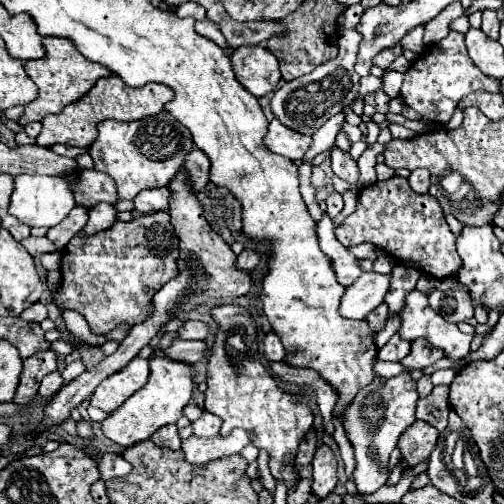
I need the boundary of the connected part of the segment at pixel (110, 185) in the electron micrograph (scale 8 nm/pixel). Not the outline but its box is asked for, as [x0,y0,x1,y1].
[68,169,118,207]

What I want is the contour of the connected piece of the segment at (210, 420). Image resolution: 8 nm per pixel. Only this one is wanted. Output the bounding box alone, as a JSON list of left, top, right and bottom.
[192,411,222,437]

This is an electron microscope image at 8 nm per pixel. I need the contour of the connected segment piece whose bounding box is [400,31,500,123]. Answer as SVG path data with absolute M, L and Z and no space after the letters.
M450 31L448 37L428 47L426 53L422 53L410 65L410 69L404 73L404 85L400 89L400 95L404 103L414 111L418 111L422 117L436 123L448 123L458 101L472 91L500 93L500 83L492 77L486 77L480 69L476 69L476 65L470 61L470 55L466 51L464 35Z

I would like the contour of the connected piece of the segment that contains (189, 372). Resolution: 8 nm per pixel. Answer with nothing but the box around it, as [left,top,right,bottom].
[100,333,194,447]

